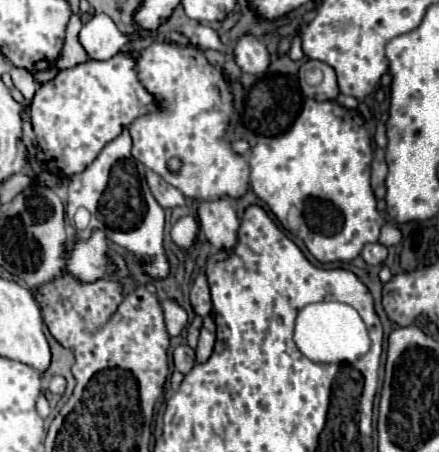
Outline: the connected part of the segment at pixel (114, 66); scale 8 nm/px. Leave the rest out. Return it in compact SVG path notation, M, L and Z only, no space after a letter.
M117 54L111 60L97 62L87 60L85 64L77 64L73 68L61 70L53 80L41 84L31 102L31 124L37 134L39 148L43 152L45 170L53 172L53 168L61 168L67 176L83 172L103 150L105 144L115 140L125 126L129 126L137 116L151 112L155 108L155 98L141 88L135 72L135 60L129 54Z

